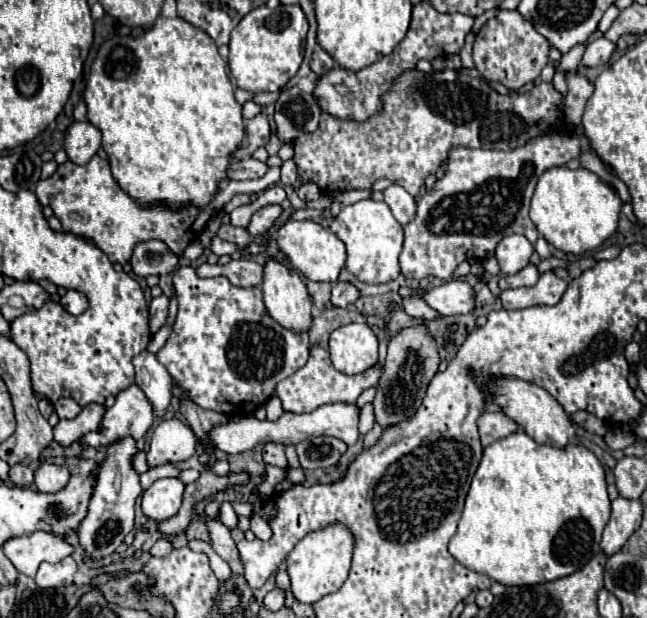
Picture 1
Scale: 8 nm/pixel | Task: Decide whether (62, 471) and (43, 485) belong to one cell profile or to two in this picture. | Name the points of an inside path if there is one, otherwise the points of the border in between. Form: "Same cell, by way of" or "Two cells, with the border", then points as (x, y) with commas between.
Same cell, by way of (50, 474)

